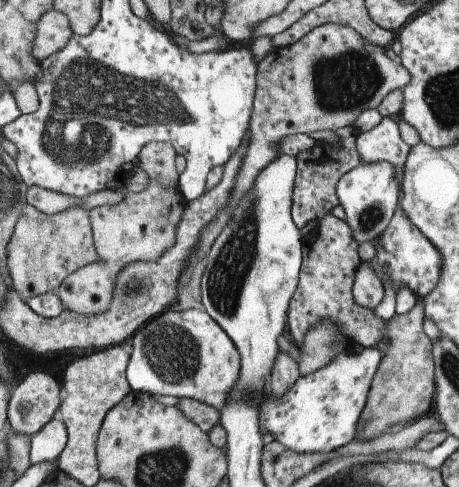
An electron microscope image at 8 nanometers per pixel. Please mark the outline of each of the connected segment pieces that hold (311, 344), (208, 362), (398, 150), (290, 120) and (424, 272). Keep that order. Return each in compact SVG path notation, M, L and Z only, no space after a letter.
M322 319L312 325L304 333L301 345L297 347L300 376L318 371L338 355L358 355L354 352L356 342L343 335L337 324L330 319Z
M198 309L182 312L166 310L144 323L131 339L133 349L126 376L132 392L194 399L215 408L218 412L225 407L233 386L239 379L241 356L232 339L208 312Z
M383 117L378 126L359 133L357 149L364 163L388 161L393 164L397 172L397 179L401 184L411 146L402 140L397 119Z
M326 23L311 30L296 44L286 48L275 48L264 60L257 61L257 83L255 88L255 100L251 110L249 129L251 139L242 166L239 168L233 192L229 199L229 206L219 212L213 221L201 232L199 246L194 250L183 274L179 279L179 286L185 290L188 282L194 277L193 268L203 258L206 251L212 246L214 239L221 230L232 220L231 212L239 198L254 184L256 175L281 153L276 144L280 138L288 134L308 134L308 132L320 132L320 130L332 130L352 125L356 117L366 109L376 109L382 99L394 89L403 90L411 81L411 74L398 60L392 60L385 55L382 47L370 44L363 36L360 36L353 28Z
M400 206L397 207L386 230L376 241L376 249L376 255L367 263L376 271L384 286L386 281L393 282L396 294L402 285L408 286L416 296L422 297L436 288L443 271L443 256L436 245L409 221Z

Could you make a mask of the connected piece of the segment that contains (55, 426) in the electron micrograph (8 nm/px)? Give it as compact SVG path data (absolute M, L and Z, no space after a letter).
M56 419L45 424L30 441L30 463L58 460L67 443L66 425Z

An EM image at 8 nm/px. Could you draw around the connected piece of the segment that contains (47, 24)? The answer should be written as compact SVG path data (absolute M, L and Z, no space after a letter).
M50 9L40 17L37 24L33 55L39 61L47 59L62 50L72 35L73 30L68 17L63 12Z

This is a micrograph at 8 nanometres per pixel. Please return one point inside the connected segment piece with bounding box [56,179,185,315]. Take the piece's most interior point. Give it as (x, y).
(140, 228)

